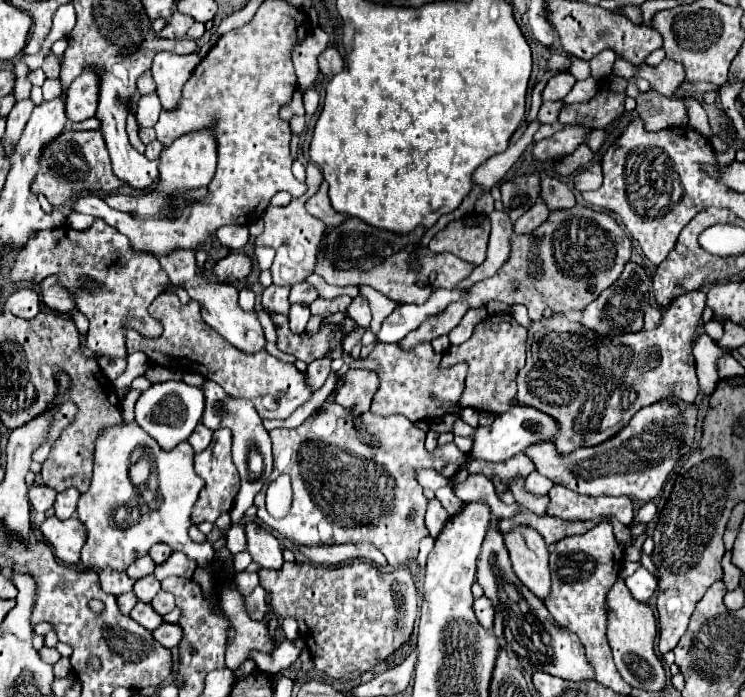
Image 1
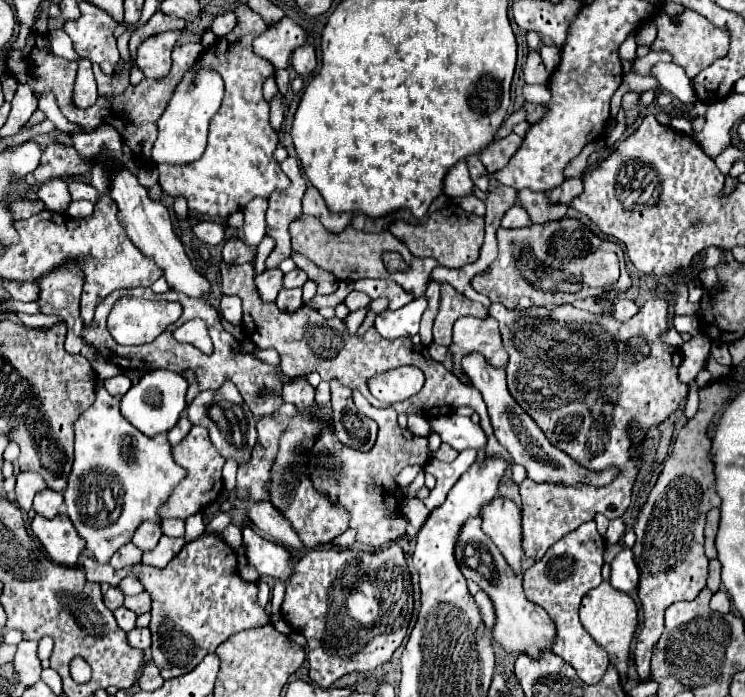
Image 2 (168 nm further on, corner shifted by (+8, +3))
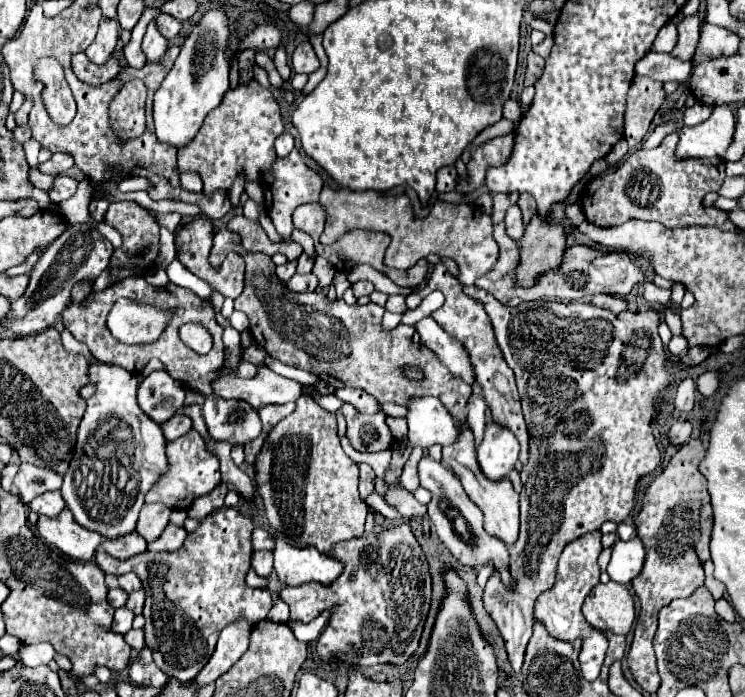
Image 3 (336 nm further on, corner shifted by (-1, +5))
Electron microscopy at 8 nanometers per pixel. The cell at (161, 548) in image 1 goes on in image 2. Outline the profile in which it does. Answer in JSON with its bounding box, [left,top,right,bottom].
[132,522,162,552]

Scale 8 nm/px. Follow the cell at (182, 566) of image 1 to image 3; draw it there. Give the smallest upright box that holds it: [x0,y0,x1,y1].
[147,522,187,552]

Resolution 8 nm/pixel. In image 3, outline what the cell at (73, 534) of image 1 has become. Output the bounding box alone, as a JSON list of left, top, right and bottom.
[37,508,103,562]

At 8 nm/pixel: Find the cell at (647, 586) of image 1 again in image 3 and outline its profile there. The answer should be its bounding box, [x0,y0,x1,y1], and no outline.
[607,536,645,586]

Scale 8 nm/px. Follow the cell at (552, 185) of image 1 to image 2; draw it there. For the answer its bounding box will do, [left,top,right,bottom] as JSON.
[518,190,566,224]

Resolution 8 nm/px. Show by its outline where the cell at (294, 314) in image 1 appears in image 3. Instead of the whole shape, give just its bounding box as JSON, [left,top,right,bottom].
[287,274,317,292]

